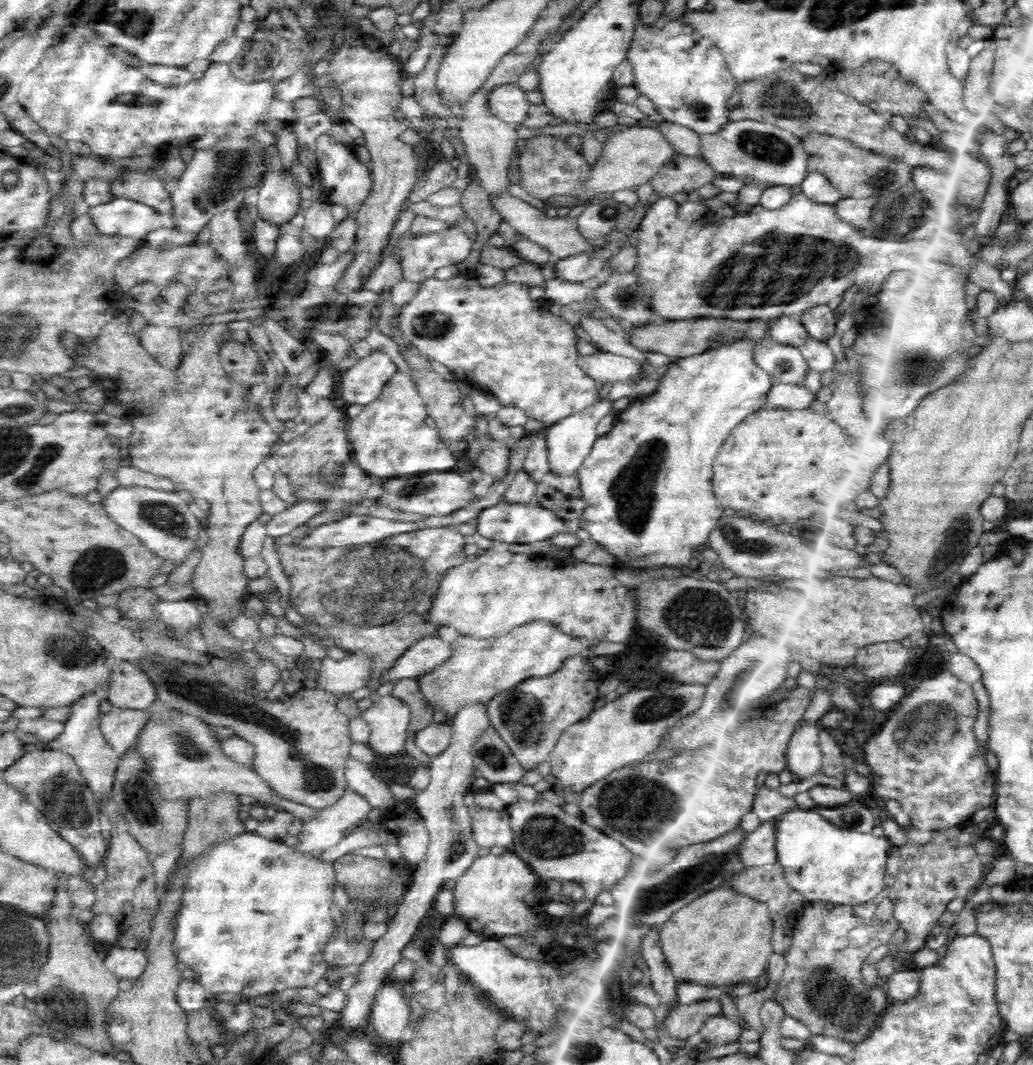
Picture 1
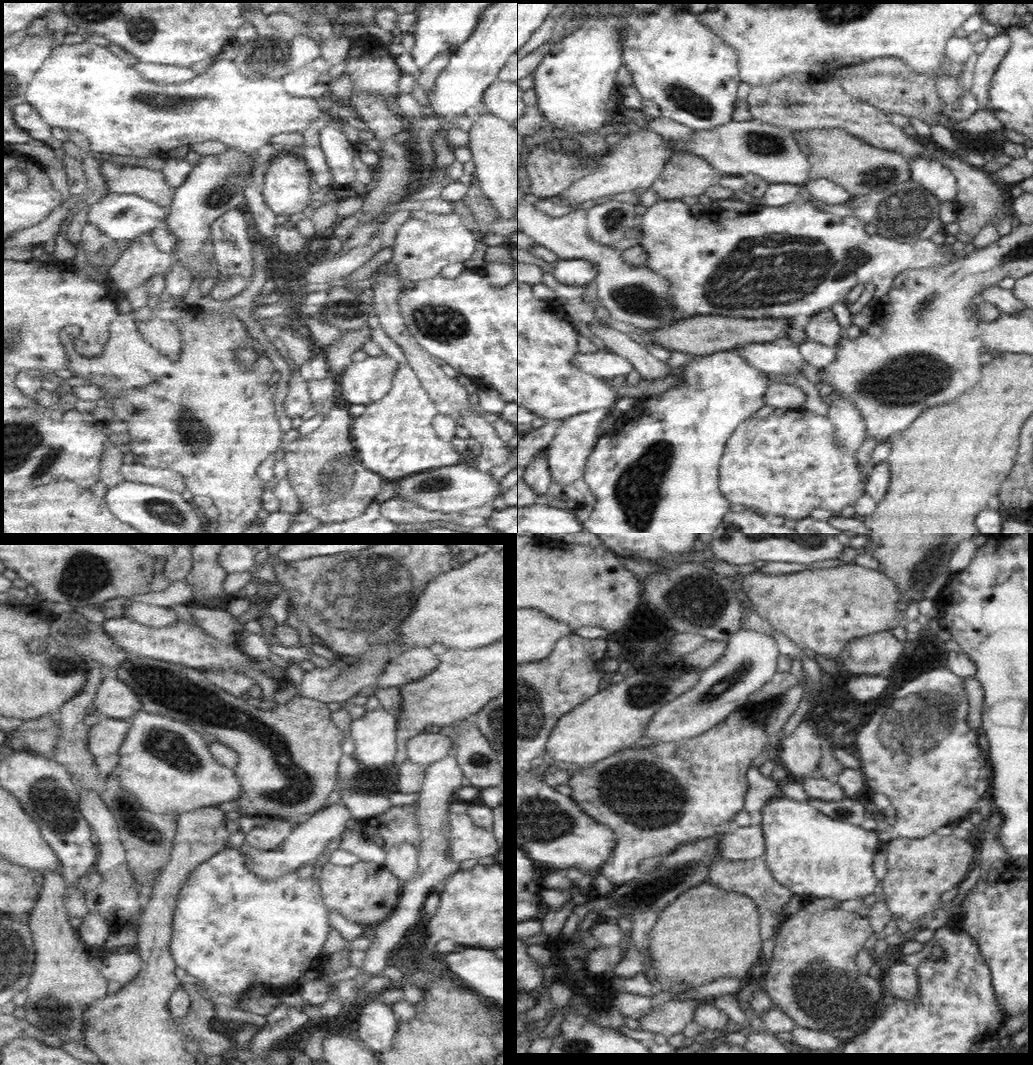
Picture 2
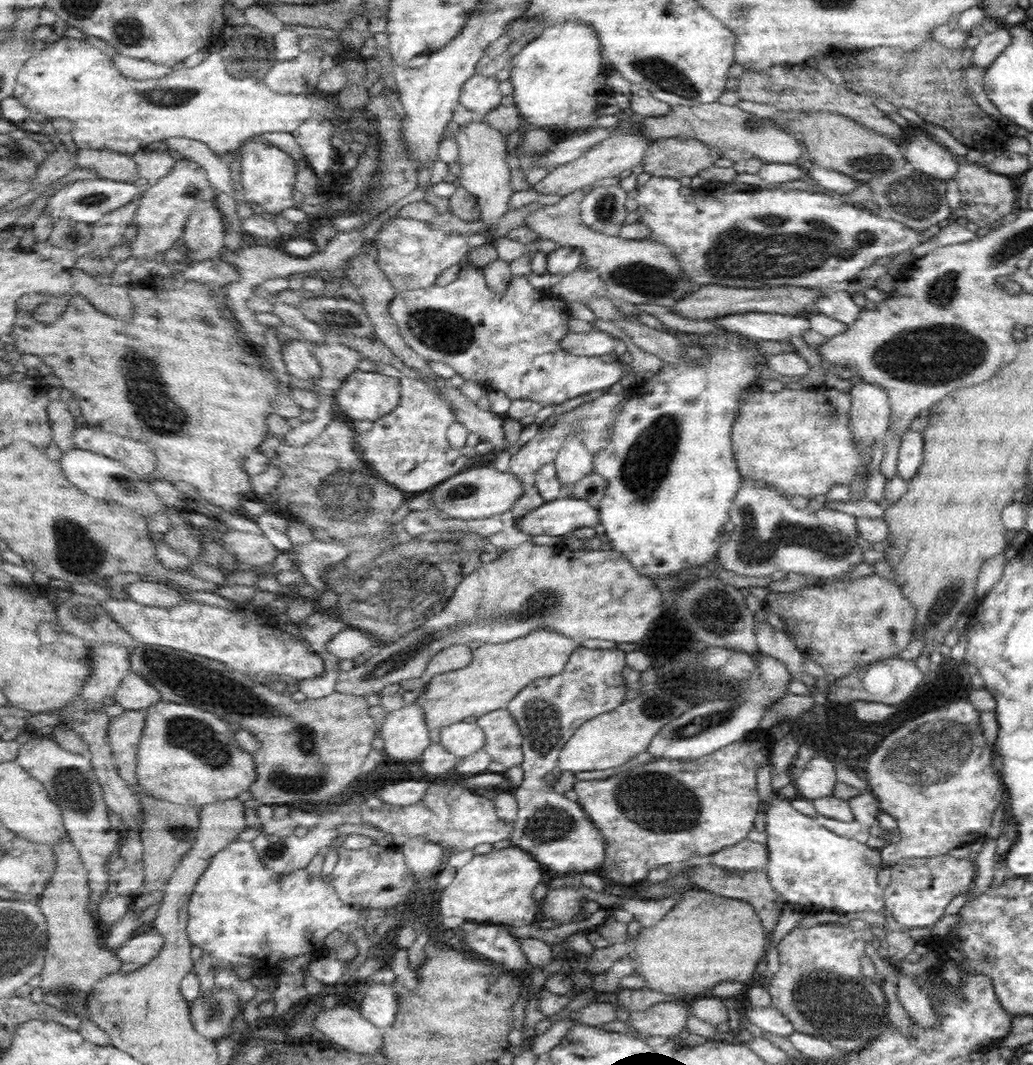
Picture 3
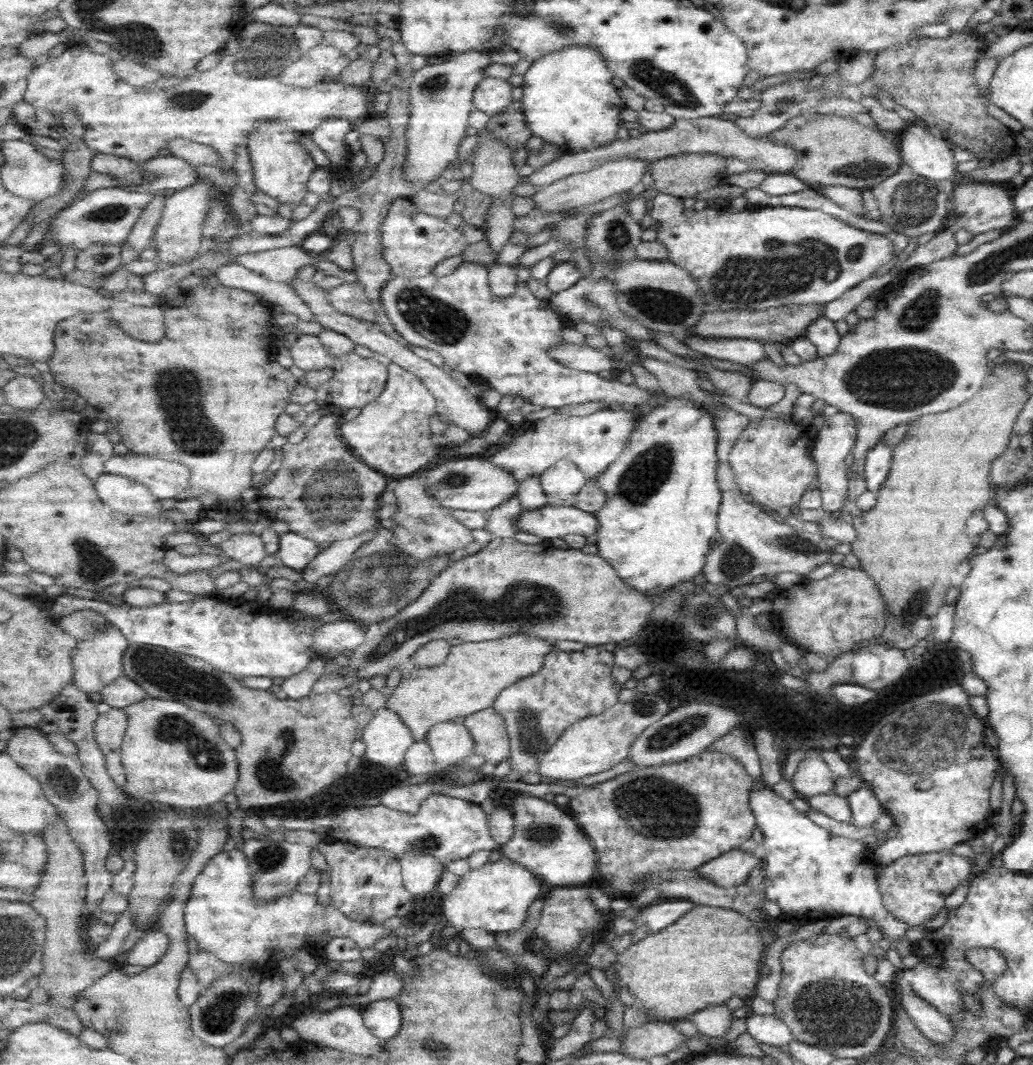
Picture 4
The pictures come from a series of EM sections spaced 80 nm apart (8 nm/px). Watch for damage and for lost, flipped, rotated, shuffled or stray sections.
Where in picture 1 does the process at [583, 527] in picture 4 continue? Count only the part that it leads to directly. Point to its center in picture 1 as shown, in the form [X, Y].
[517, 524]

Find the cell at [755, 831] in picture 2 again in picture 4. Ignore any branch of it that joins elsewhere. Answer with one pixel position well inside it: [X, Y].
[733, 869]

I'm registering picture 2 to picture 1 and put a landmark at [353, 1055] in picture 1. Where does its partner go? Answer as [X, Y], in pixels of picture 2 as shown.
[341, 1062]

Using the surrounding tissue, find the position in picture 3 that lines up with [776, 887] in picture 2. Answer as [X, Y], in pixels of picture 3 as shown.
[781, 893]

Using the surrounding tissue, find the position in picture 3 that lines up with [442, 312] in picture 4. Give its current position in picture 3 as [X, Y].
[447, 322]

